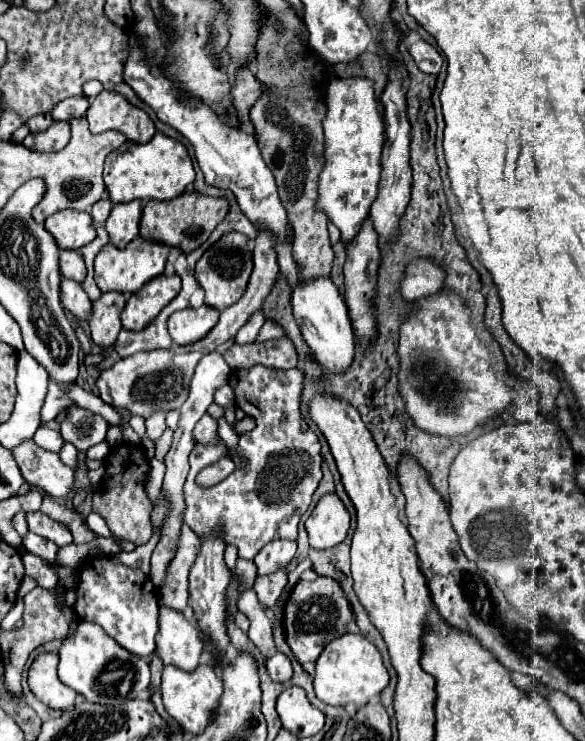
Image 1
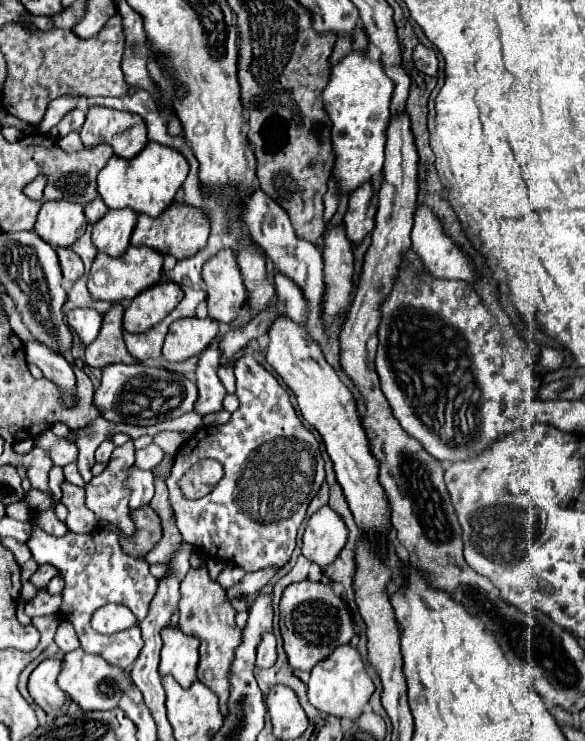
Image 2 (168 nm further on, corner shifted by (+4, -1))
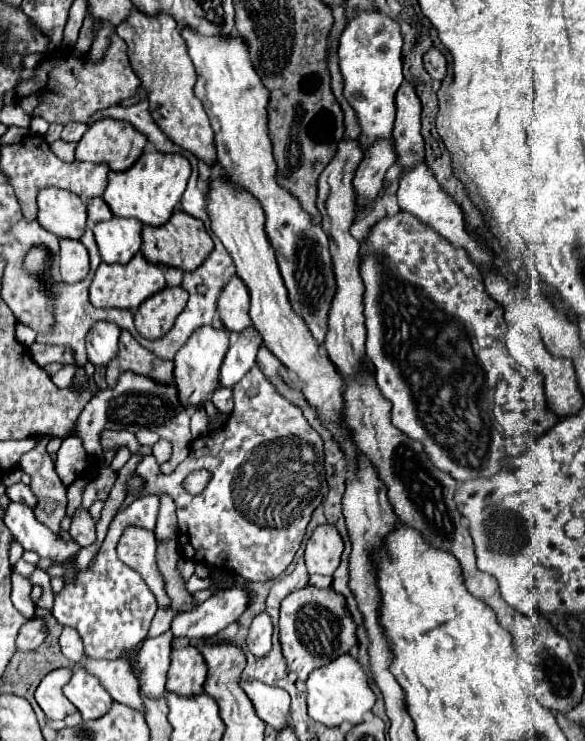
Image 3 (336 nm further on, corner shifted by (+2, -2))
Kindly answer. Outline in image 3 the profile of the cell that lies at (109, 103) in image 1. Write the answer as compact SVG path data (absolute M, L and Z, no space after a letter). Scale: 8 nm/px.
M102 118L102 120L96 120L94 124L90 124L86 134L78 142L76 160L94 162L94 164L104 162L110 166L110 170L128 170L138 160L144 146L146 146L146 136L142 132L138 132L130 122L114 120L114 118Z

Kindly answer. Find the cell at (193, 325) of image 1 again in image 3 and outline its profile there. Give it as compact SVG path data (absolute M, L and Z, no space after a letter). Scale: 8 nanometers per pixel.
M200 326L198 330L192 332L192 336L176 352L176 356L174 356L174 384L178 386L180 398L182 398L182 402L186 402L186 406L202 404L208 398L208 394L216 388L216 382L220 376L222 356L226 354L228 346L230 346L230 332L228 330Z

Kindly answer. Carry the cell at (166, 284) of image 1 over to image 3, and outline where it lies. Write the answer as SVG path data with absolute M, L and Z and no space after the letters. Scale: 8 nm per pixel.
M166 286L158 294L146 298L134 312L134 324L140 336L144 338L160 338L164 336L174 318L182 312L188 302L188 292L182 286Z

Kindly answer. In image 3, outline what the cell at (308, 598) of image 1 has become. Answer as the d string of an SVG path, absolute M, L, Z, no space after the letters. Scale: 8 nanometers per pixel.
M314 586L288 594L280 606L280 644L288 670L296 672L300 680L306 680L312 670L346 654L356 644L356 624L346 608L344 596L332 588L318 590Z

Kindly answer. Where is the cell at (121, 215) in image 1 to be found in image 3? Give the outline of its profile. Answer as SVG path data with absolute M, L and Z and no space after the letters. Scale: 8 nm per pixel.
M112 218L110 222L98 222L92 228L92 232L100 248L102 260L108 264L114 264L114 262L126 264L140 250L140 230L142 230L142 222L138 222L138 218Z

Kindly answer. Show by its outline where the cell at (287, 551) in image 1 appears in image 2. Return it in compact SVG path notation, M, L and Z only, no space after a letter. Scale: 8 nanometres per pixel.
M268 567L262 569L262 571L256 571L256 573L246 573L244 579L238 585L226 589L228 601L238 599L238 597L252 597L252 595L256 595L276 573L278 573L278 569L268 569Z

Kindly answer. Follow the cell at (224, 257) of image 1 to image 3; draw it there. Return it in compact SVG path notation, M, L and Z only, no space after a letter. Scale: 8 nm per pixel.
M232 276L218 298L218 316L226 330L242 332L252 324L248 316L248 304L250 298L244 282L238 276Z

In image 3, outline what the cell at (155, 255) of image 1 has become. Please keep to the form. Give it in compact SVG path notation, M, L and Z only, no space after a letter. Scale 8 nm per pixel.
M140 252L128 264L106 264L106 262L102 262L98 266L94 280L92 280L92 286L90 286L90 302L96 308L136 310L148 296L160 292L166 286L164 272L166 272L166 266L148 262Z

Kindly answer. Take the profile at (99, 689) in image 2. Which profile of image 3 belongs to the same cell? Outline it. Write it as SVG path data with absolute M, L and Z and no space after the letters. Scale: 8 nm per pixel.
M84 666L74 668L72 678L62 688L64 696L78 708L84 720L94 720L106 714L112 706L112 696Z

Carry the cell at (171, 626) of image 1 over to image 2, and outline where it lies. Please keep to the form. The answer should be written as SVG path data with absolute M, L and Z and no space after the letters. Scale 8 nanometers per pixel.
M166 627L162 631L162 641L164 647L160 659L160 675L172 675L182 687L190 687L196 681L200 641L172 627Z

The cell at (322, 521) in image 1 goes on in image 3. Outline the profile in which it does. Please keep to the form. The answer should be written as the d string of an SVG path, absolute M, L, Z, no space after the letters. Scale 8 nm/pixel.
M332 524L318 526L310 536L304 552L308 574L332 576L340 564L342 550L344 550L344 544L338 530Z

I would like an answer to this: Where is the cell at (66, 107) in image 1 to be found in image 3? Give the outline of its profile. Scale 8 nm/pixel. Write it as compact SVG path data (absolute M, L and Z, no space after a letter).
M68 122L62 130L62 140L78 142L82 138L82 134L86 132L86 128L88 128L88 124L84 124L84 122Z

